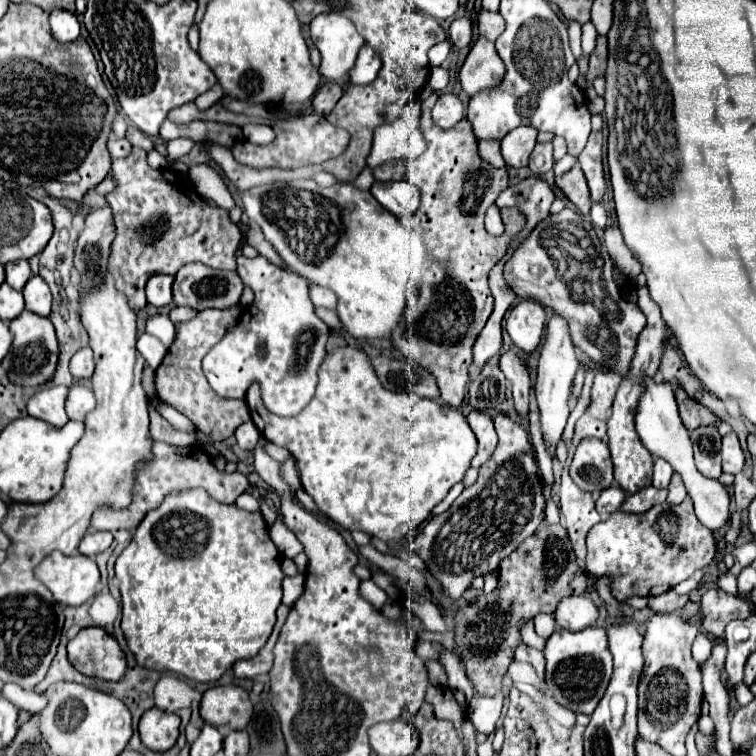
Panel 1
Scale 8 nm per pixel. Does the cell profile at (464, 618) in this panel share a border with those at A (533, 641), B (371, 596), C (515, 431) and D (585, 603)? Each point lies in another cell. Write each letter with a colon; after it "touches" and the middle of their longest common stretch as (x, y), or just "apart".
A: touches (520, 627)
B: apart
C: touches (521, 543)
D: touches (565, 596)

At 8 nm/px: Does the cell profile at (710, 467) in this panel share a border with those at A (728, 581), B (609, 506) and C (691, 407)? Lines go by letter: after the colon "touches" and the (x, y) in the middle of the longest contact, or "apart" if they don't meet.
A: apart
B: apart
C: touches (701, 426)

